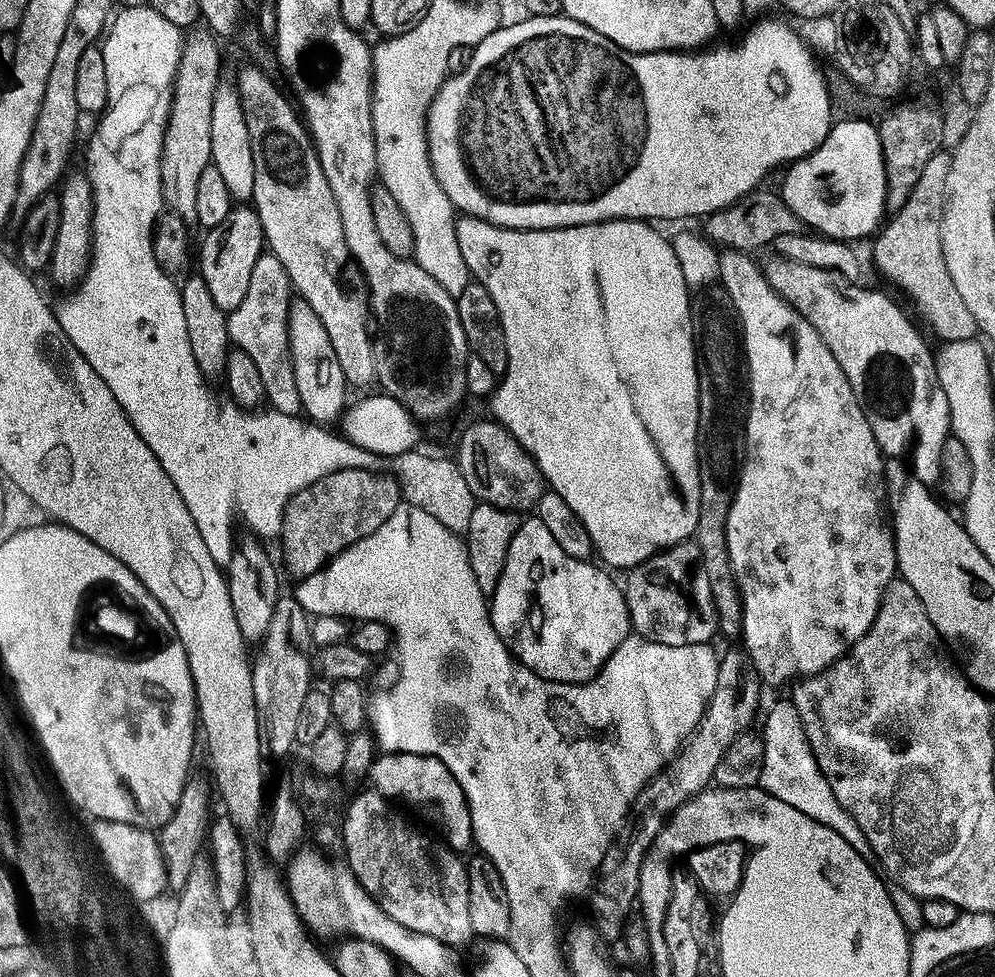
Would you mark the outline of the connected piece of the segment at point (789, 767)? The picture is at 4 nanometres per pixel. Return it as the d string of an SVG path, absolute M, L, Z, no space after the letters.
M791 699L780 700L768 712L768 721L764 724L762 731L764 742L764 759L760 765L759 787L765 792L774 794L774 798L782 798L782 802L787 802L794 806L794 810L802 810L814 822L822 822L822 826L830 826L830 830L838 830L854 850L867 853L869 846L858 822L842 810L838 798L830 790L822 770L812 753L810 742L806 738L806 730L798 718L798 710L793 706Z

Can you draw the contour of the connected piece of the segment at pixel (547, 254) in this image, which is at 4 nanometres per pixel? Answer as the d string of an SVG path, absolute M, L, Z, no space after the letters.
M461 215L456 222L462 262L466 262L471 279L486 286L490 298L494 298L506 338L508 368L491 393L491 419L531 454L544 475L545 485L570 506L592 540L595 555L600 555L609 569L635 568L654 553L685 543L698 526L700 461L696 432L700 421L700 374L694 339L694 308L688 305L690 289L682 278L678 258L674 258L671 239L652 228L655 227L651 223L642 220L601 220L599 224L579 224L573 228L499 228L466 215Z

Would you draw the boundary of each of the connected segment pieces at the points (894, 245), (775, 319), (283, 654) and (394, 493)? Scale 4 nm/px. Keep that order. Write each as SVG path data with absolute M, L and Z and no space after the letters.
M951 151L936 152L934 158L926 162L926 170L922 170L918 186L914 186L910 198L906 198L906 206L895 212L871 241L872 260L876 263L877 270L894 287L901 288L912 299L912 304L920 311L921 318L944 342L970 340L978 332L974 314L970 314L966 302L962 302L962 294L954 290L954 278L950 278L950 270L946 270L946 258L942 254L940 227L944 221L944 206L948 202L948 179L951 173Z
M725 248L720 252L718 262L719 287L722 286L728 291L728 296L736 307L736 316L744 327L742 360L746 368L748 364L748 413L744 416L744 440L748 443L748 453L744 456L744 465L741 468L739 465L738 479L731 493L725 538L728 543L732 575L738 581L744 611L742 642L746 647L748 659L751 660L756 673L765 685L784 683L787 685L797 677L814 676L823 668L828 668L870 630L870 626L876 621L884 591L898 576L896 539L892 537L892 522L884 490L885 457L874 438L874 430L870 430L870 422L864 417L864 411L856 401L856 395L846 374L842 374L842 366L838 366L838 358L830 354L830 346L822 342L818 330L814 330L814 326L810 326L810 322L806 322L806 318L802 318L798 310L794 310L773 290L764 276L761 265L755 264L752 259L749 253L739 252L736 248Z
M281 595L274 606L274 614L270 614L270 626L262 638L261 646L251 657L252 681L254 682L254 706L258 714L260 738L265 749L268 748L276 756L284 756L291 748L297 747L296 735L298 734L298 713L302 711L302 702L306 694L313 687L313 667L310 665L310 656L304 651L310 647L310 616L304 607L296 601L295 595Z
M340 468L318 482L294 493L284 511L278 543L284 547L284 564L295 578L314 574L333 560L344 548L350 548L368 536L402 503L395 479L383 480L371 468Z

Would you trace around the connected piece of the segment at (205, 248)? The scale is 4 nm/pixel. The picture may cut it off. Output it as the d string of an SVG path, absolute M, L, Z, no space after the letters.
M234 206L226 218L226 222L207 229L203 233L204 241L199 241L200 268L198 275L206 282L214 303L224 312L230 313L246 298L246 290L250 290L250 274L254 270L254 262L265 251L264 231L255 208L251 206Z

